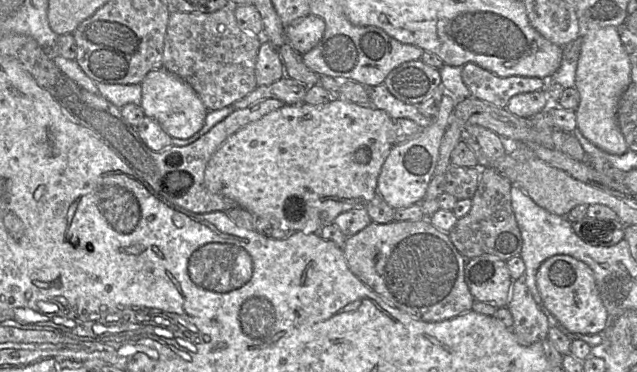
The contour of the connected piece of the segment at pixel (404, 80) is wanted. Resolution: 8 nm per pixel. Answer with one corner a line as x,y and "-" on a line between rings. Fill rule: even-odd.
418,59
405,62
393,69
385,78
384,85
398,100
407,104
418,105
430,98
435,89
441,86
441,77
438,69

